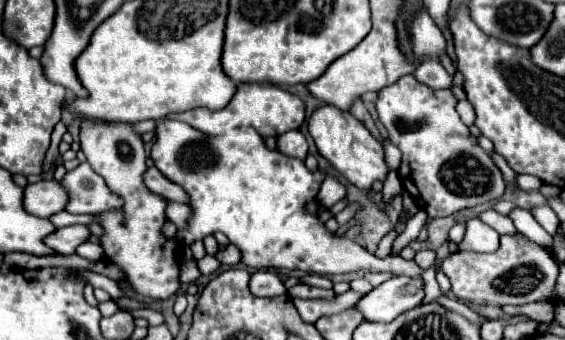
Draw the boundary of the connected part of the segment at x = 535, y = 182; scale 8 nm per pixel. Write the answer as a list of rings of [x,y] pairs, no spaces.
[[[518,175],[516,183],[520,189],[540,189],[542,187],[542,181],[538,177],[532,177],[532,175]]]

